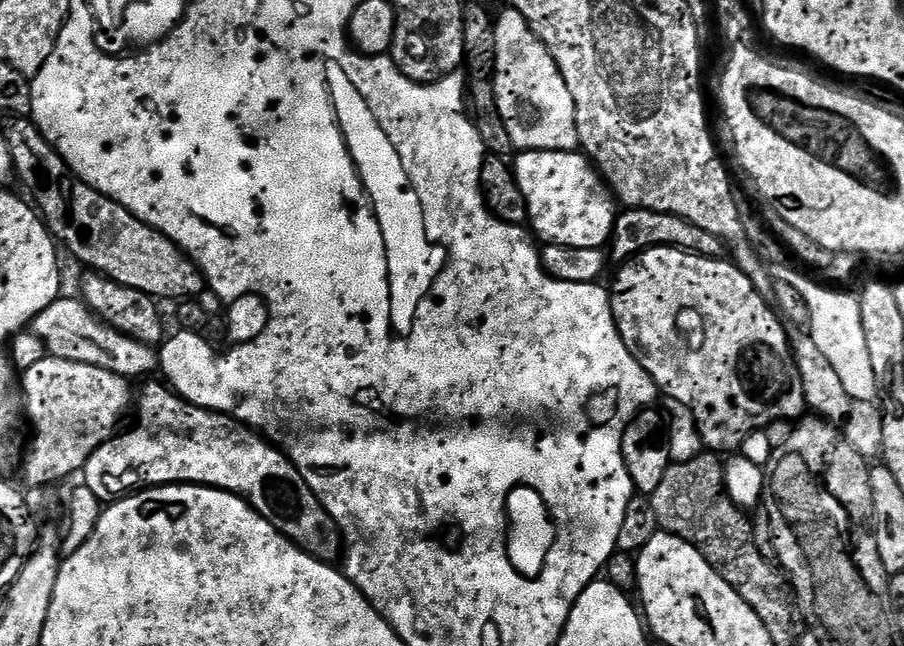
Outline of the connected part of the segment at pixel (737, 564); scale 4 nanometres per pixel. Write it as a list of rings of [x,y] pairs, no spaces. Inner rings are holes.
[[[708,450],[689,460],[669,464],[662,482],[658,482],[658,490],[650,494],[654,514],[658,514],[661,529],[687,538],[702,549],[703,555],[713,565],[721,569],[733,568],[750,587],[757,588],[770,603],[776,604],[780,600],[781,573],[769,557],[760,553],[755,544],[753,521],[746,515],[745,509],[726,494],[725,465],[723,459],[720,461],[718,457],[711,456]]]

